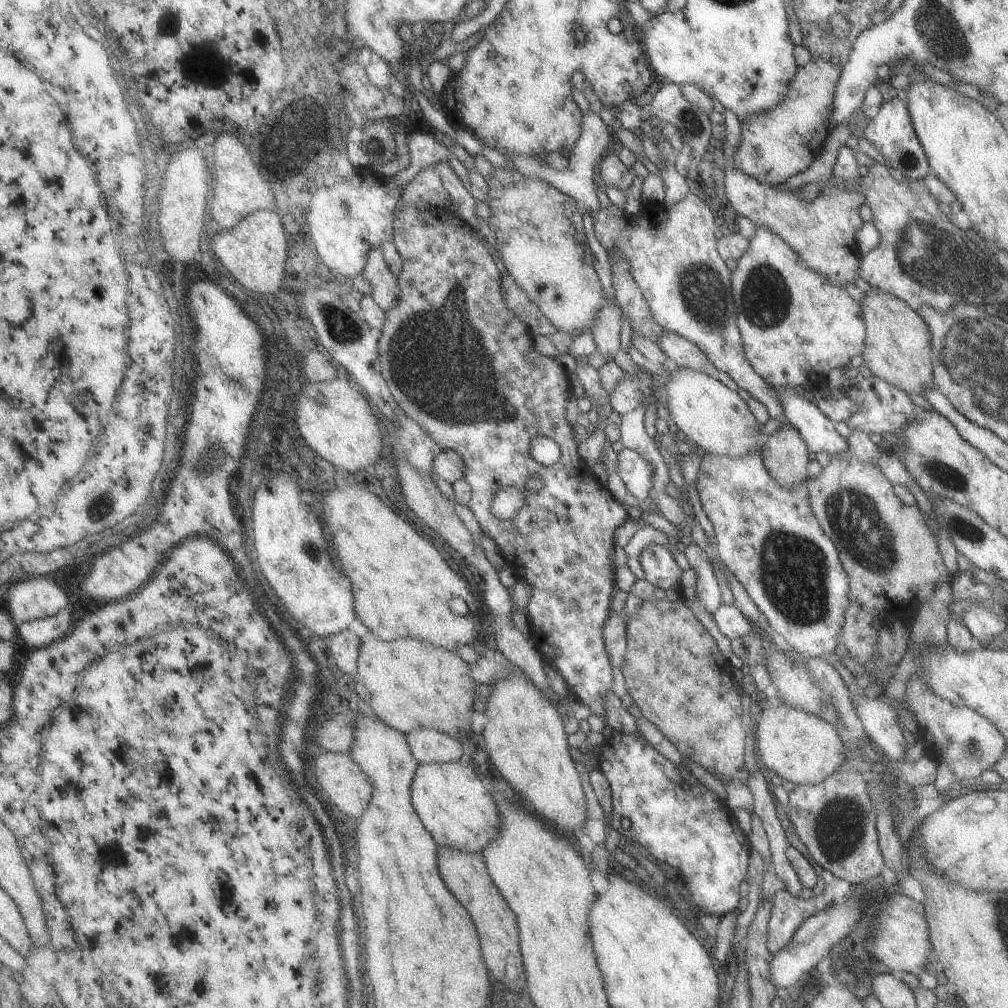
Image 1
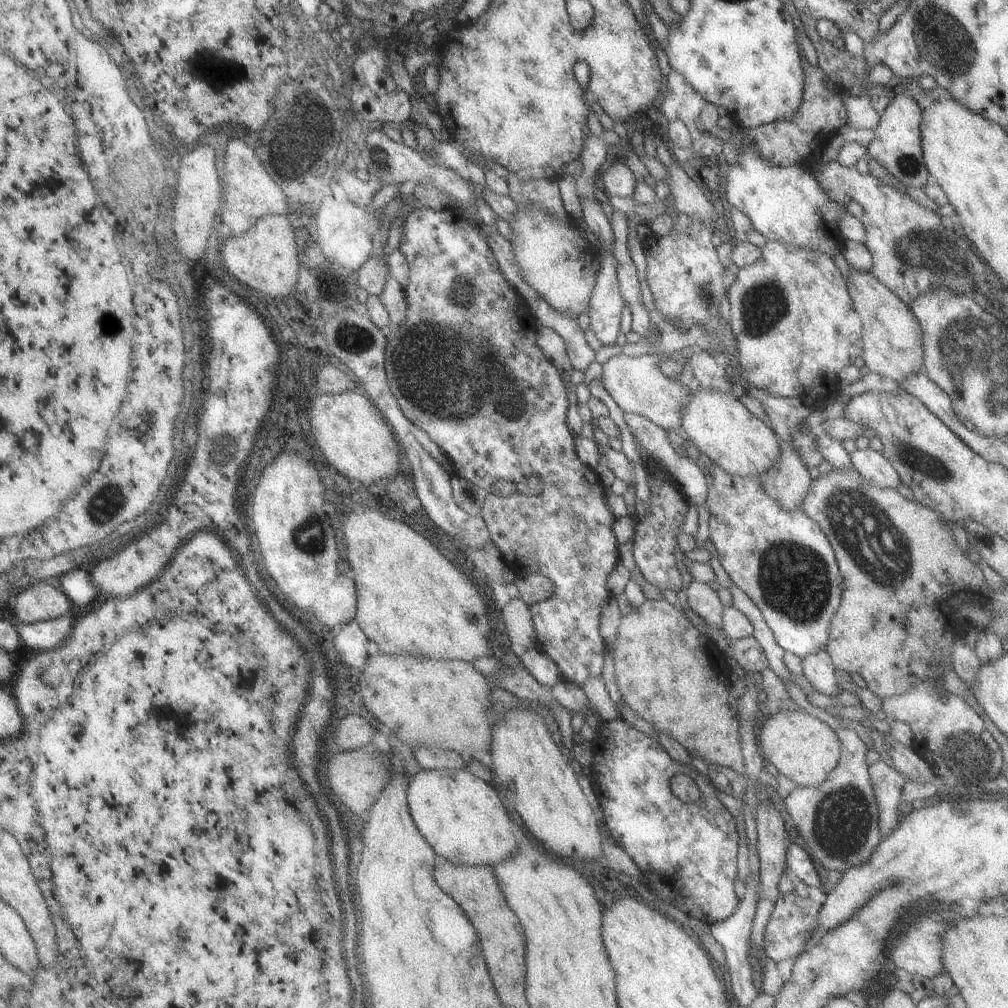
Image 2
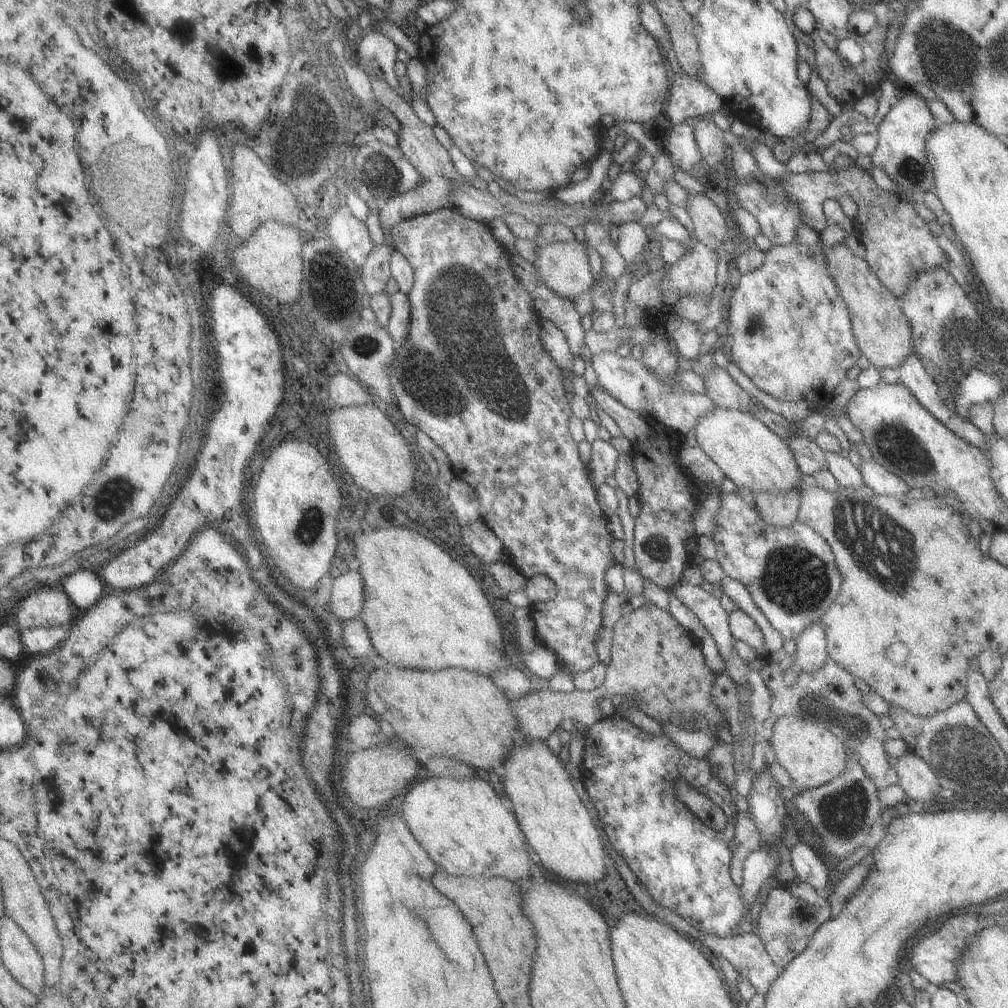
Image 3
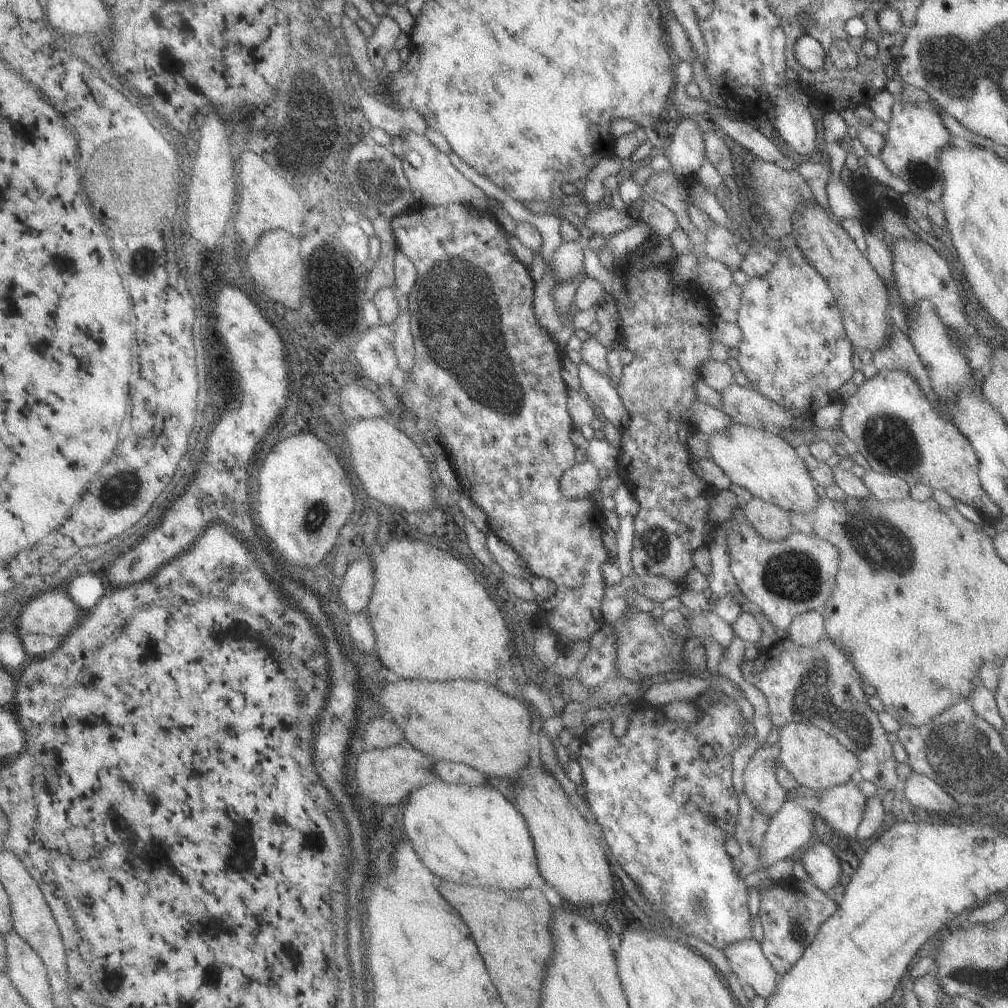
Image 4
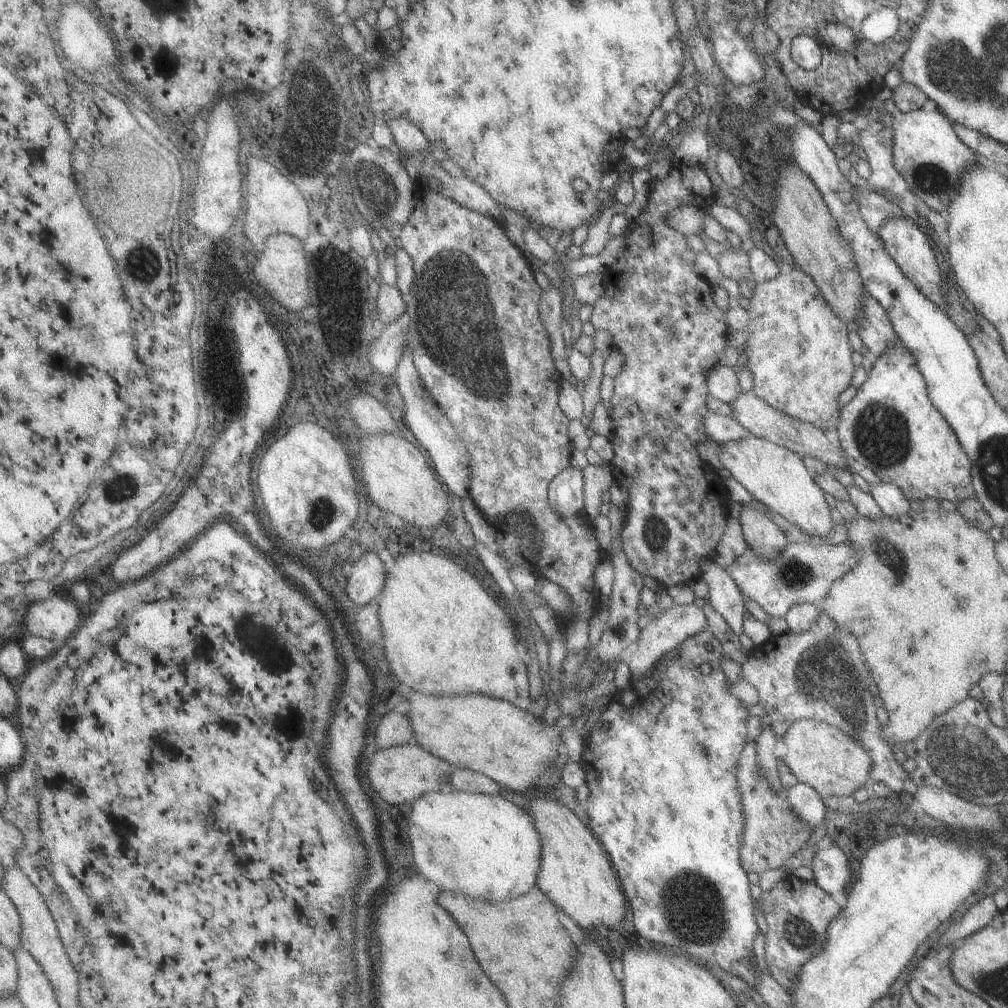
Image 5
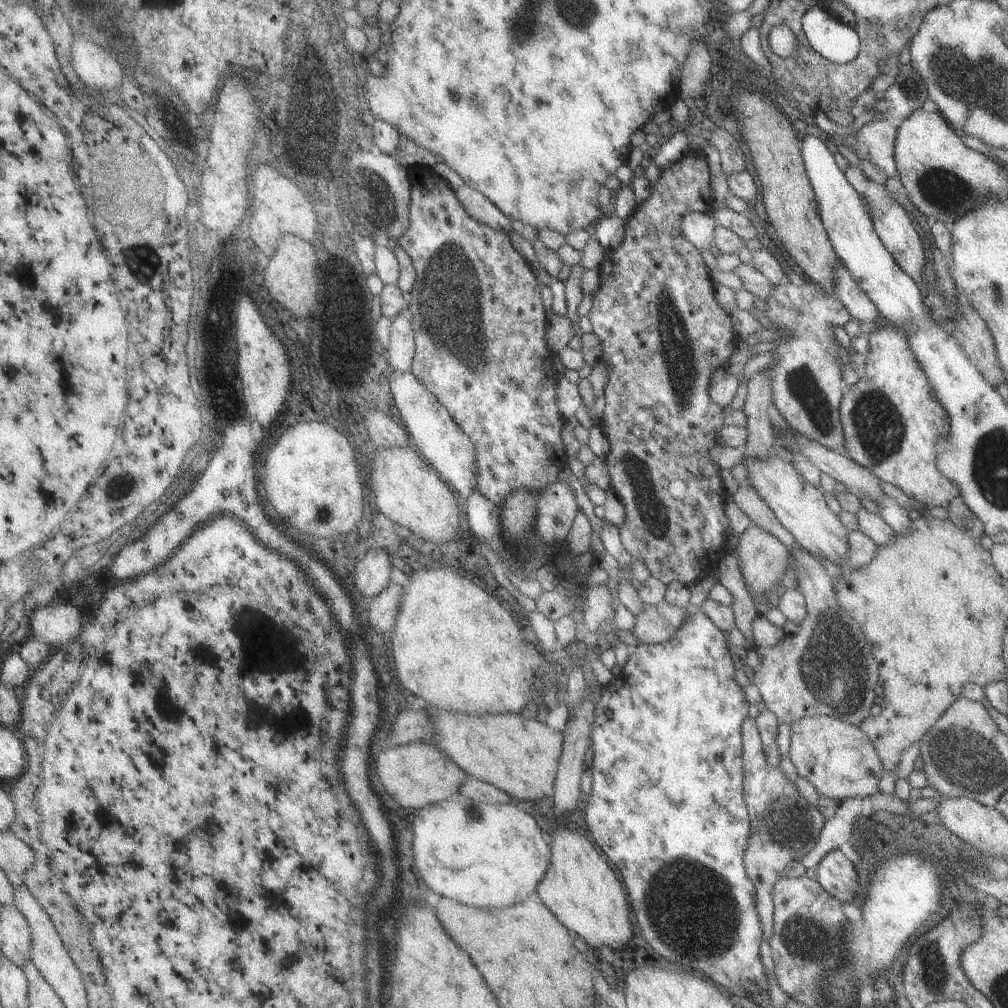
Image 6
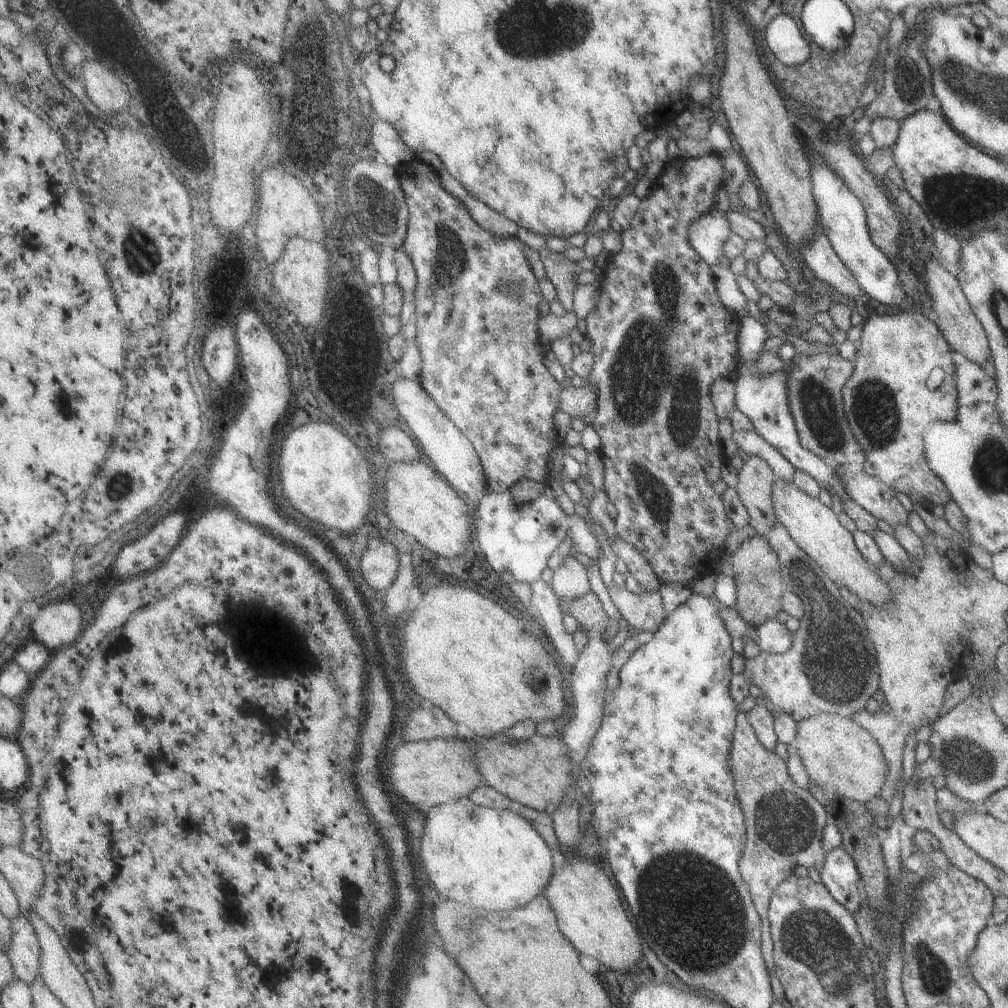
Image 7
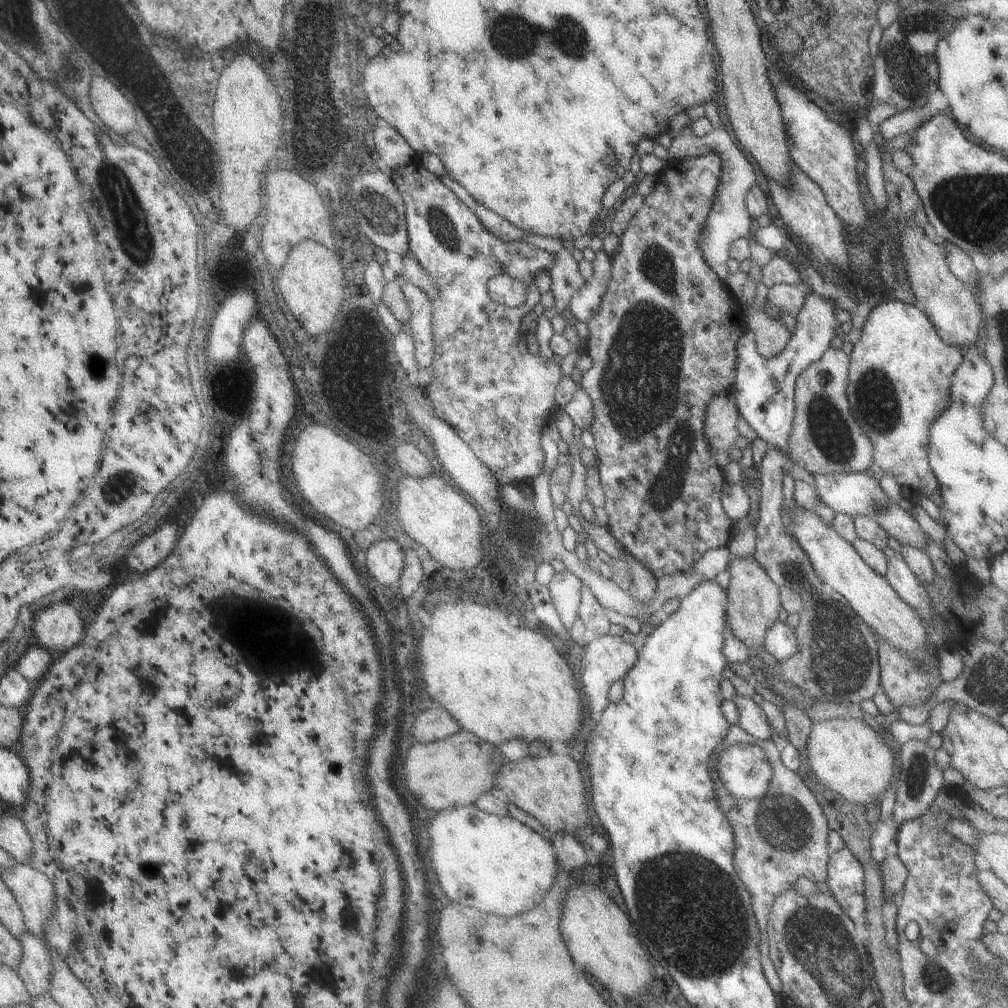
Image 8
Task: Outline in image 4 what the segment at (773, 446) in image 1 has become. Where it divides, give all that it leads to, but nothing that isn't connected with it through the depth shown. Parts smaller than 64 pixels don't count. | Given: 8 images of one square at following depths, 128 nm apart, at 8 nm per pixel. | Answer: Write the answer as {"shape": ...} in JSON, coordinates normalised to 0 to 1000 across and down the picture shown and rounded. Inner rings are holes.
{"shape":[[[750,493],[736,503],[736,510],[758,536],[772,538],[787,529],[784,508]]]}

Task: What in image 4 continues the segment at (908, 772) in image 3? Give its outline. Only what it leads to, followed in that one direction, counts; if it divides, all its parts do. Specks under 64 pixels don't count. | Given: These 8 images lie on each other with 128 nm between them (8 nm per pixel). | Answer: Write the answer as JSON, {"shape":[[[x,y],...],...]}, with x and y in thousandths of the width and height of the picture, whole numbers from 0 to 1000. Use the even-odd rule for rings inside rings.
{"shape":[[[905,765],[905,768],[894,776],[897,783],[897,790],[911,803],[917,802],[920,805],[938,806],[950,801],[951,797],[946,791],[940,790],[934,779],[921,770]]]}

